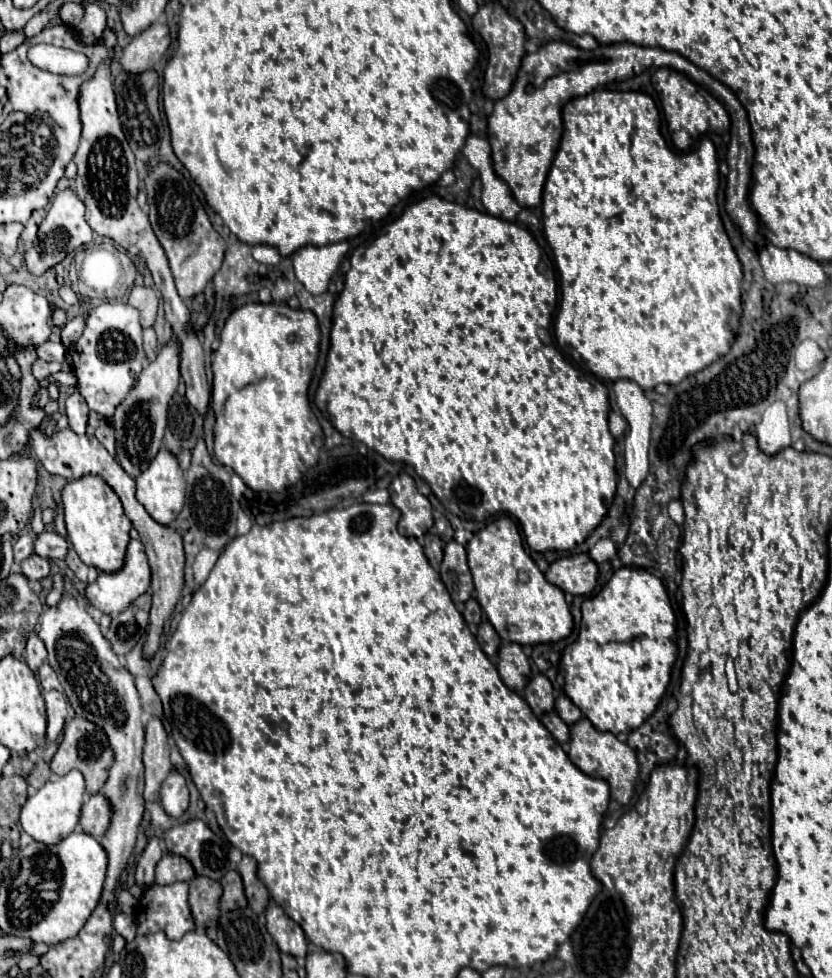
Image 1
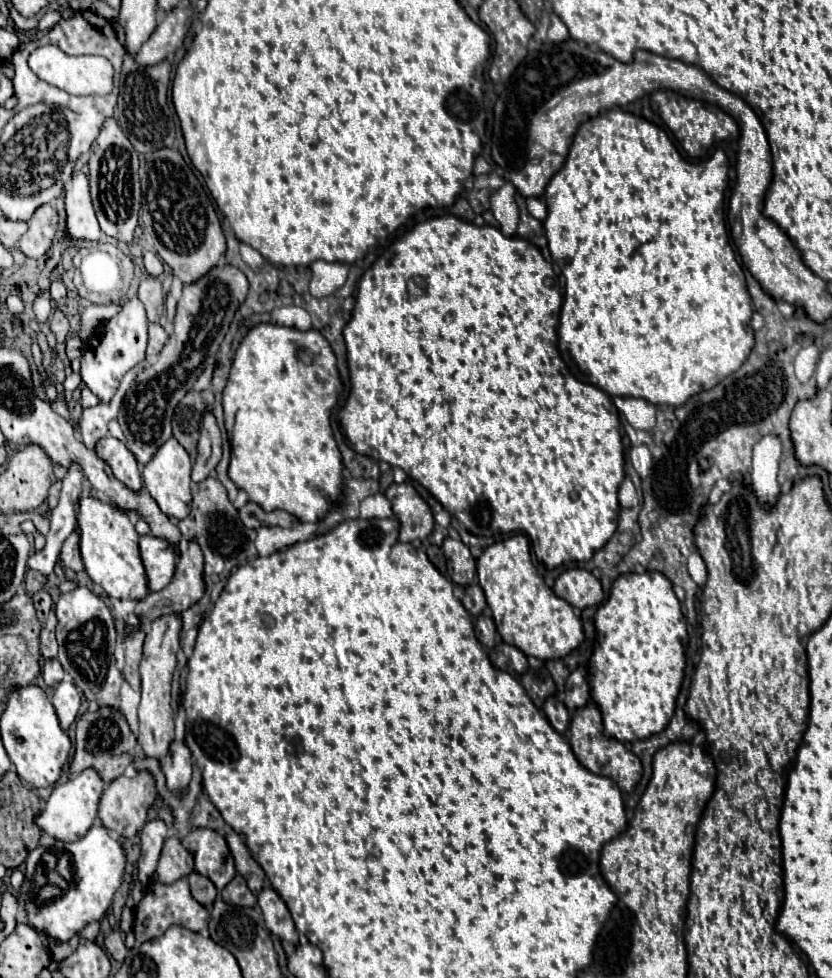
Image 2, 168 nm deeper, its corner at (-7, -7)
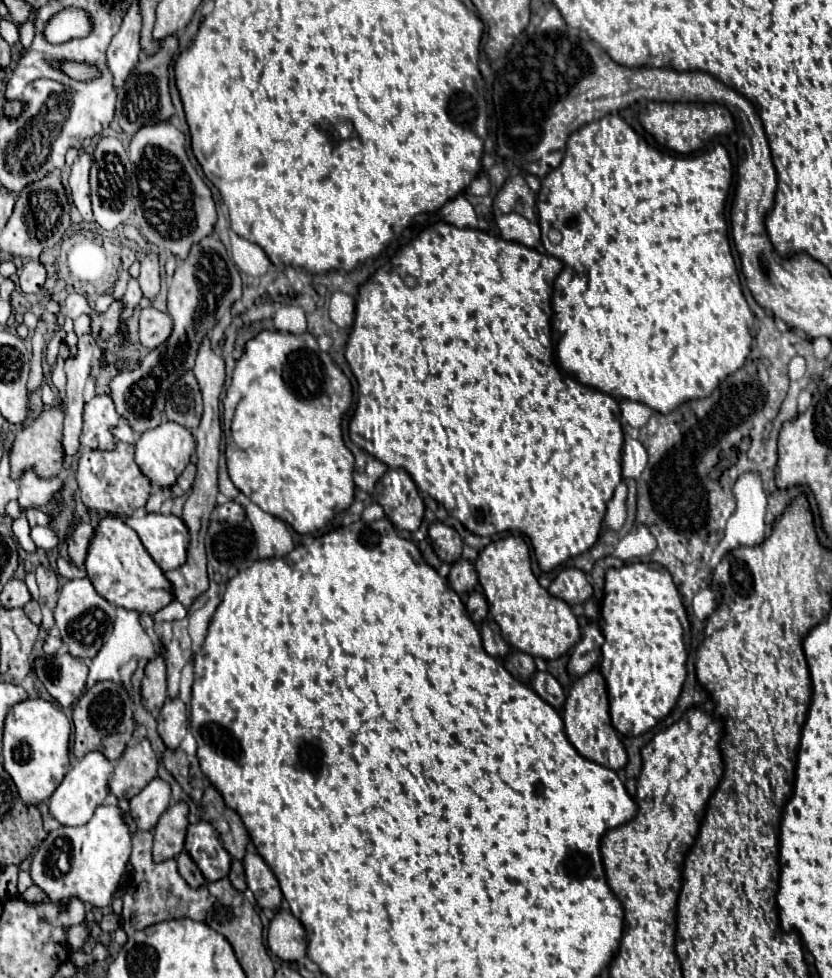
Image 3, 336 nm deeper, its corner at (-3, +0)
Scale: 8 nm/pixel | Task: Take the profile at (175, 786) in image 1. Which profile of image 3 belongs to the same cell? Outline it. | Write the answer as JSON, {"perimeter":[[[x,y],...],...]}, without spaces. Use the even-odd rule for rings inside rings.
{"perimeter":[[[168,699],[158,713],[158,735],[162,737],[168,749],[178,749],[184,735],[188,733],[186,727],[186,707],[180,699]]]}

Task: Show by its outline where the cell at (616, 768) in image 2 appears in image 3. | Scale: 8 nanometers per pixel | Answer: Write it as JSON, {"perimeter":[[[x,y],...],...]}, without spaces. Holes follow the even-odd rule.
{"perimeter":[[[592,669],[584,677],[574,681],[574,685],[566,697],[566,703],[564,703],[562,719],[564,719],[564,729],[566,729],[570,743],[576,747],[576,751],[582,757],[586,757],[588,761],[594,761],[602,767],[614,769],[614,771],[628,765],[628,753],[610,723],[606,685],[604,685],[604,679],[598,669]]]}

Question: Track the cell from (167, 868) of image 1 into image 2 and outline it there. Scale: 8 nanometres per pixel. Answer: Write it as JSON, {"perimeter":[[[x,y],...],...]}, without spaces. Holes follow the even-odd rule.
{"perimeter":[[[178,836],[166,838],[162,854],[160,854],[160,860],[158,860],[156,876],[164,884],[170,884],[170,882],[174,882],[178,878],[184,878],[194,870],[194,858],[182,846],[182,840]],[[160,860],[162,860],[162,864],[160,864]]]}

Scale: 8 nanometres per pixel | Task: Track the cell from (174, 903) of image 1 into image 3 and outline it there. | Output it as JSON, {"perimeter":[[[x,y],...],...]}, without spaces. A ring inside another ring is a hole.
{"perimeter":[[[136,831],[132,839],[132,855],[130,863],[134,865],[132,881],[124,889],[124,911],[122,911],[122,927],[126,929],[128,935],[134,931],[146,929],[154,923],[168,921],[168,919],[194,919],[194,921],[204,921],[208,909],[214,905],[214,897],[208,893],[206,885],[192,889],[188,883],[180,877],[176,861],[170,859],[166,863],[154,863],[152,861],[152,833],[148,831]]]}

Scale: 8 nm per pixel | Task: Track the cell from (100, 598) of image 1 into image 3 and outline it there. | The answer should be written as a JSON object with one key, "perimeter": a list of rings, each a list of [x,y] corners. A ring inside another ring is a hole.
{"perimeter":[[[144,513],[128,517],[126,525],[138,533],[142,545],[164,573],[178,569],[186,561],[188,531],[182,519],[174,515]]]}

